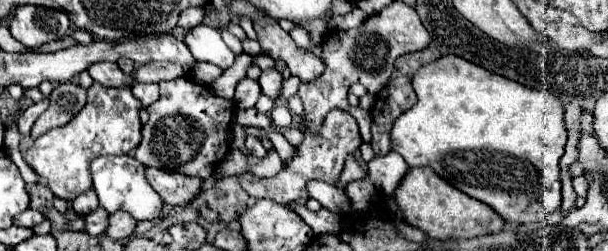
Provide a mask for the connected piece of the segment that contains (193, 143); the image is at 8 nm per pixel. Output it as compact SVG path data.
M177 78L171 82L161 82L161 98L147 108L149 120L143 126L143 140L133 150L145 166L161 168L167 172L179 172L185 176L209 178L215 166L229 152L227 130L231 128L235 104L213 92L211 86L197 84L193 78Z

